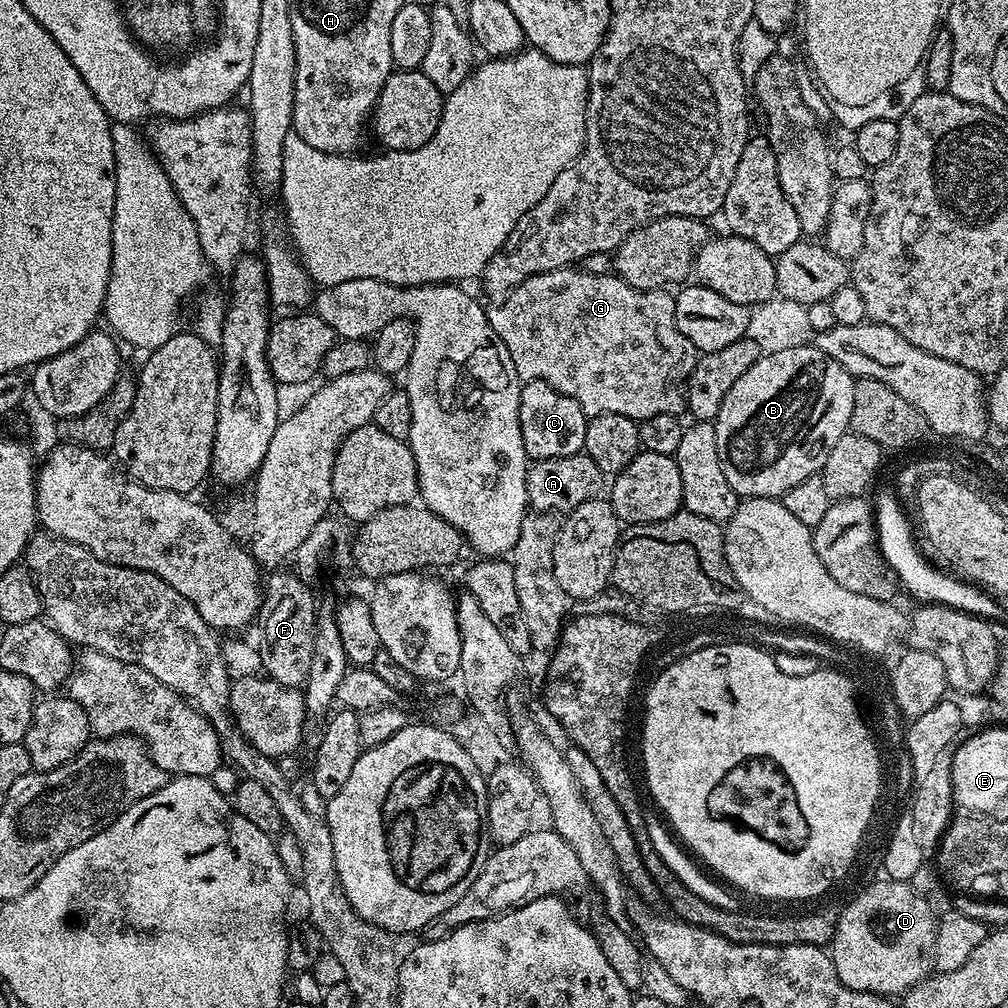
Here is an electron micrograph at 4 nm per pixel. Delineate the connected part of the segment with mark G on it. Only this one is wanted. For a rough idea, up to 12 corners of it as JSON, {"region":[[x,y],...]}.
{"region":[[569,266],[487,309],[590,418],[685,407],[671,291]]}

